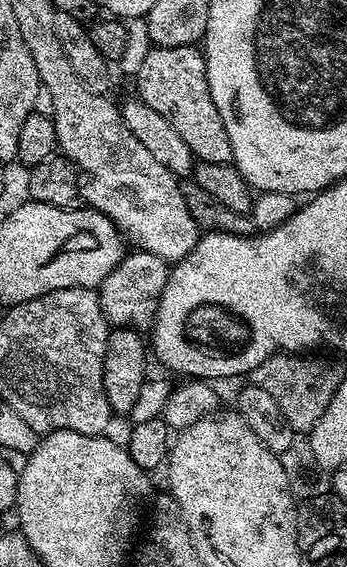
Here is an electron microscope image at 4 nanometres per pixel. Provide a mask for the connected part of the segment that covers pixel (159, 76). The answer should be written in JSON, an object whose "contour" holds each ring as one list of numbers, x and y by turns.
{"contour":[[154,46,143,60,143,69,135,77,136,94,155,113,165,115,171,125,175,125,175,133,183,137,185,144,192,149,194,156,203,163,232,163,233,150,231,137,227,137,227,129,223,129,223,117,219,117,219,109,215,109,215,101,211,101,211,89,205,76,205,56,196,46,192,47,159,47]]}

